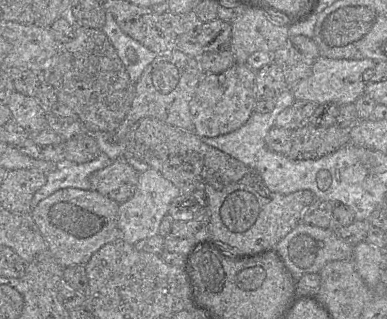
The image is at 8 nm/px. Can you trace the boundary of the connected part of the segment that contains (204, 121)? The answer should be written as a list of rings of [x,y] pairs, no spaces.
[[[234,63],[221,73],[202,73],[190,103],[193,132],[199,137],[217,137],[241,127],[256,103],[255,73],[247,64]]]

